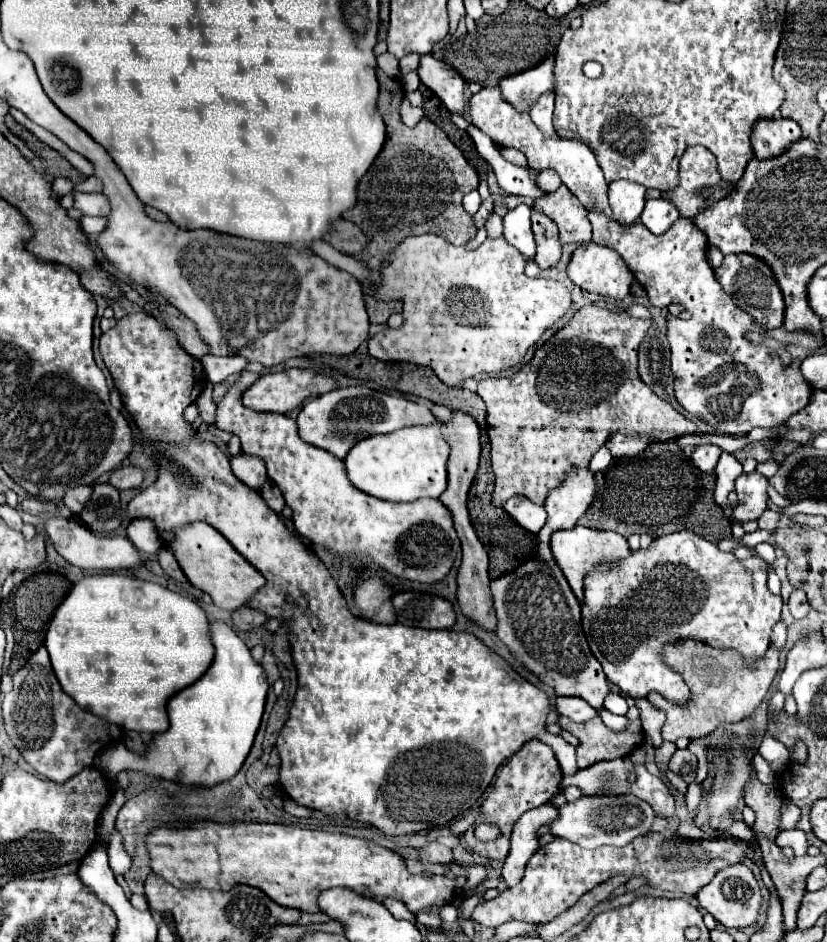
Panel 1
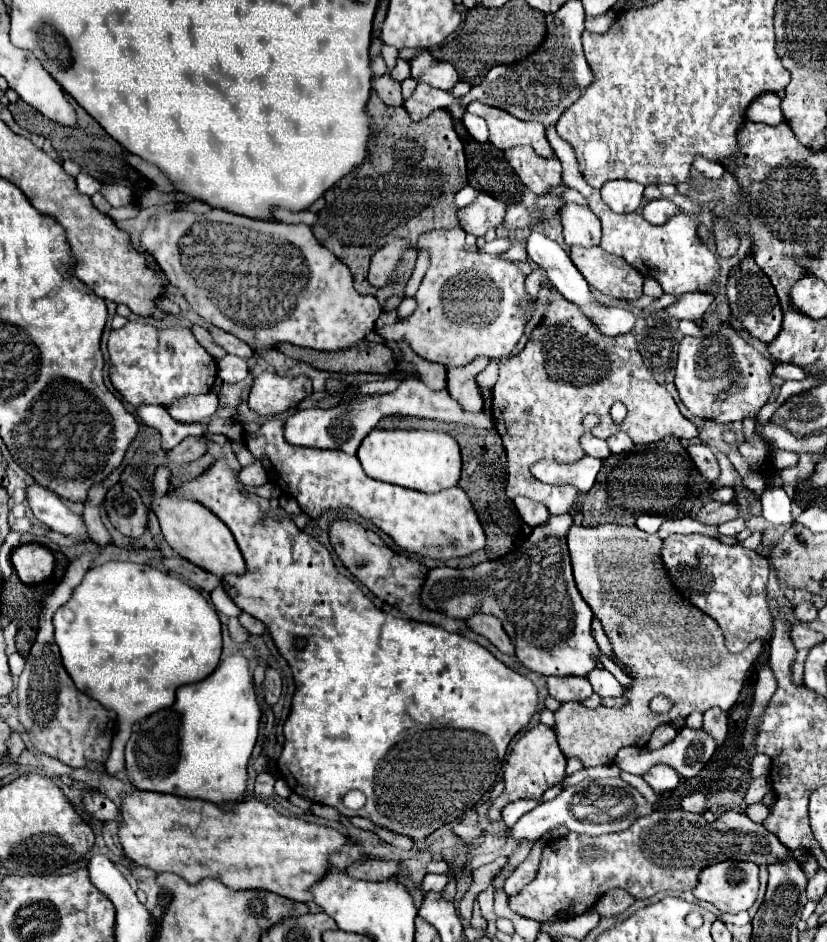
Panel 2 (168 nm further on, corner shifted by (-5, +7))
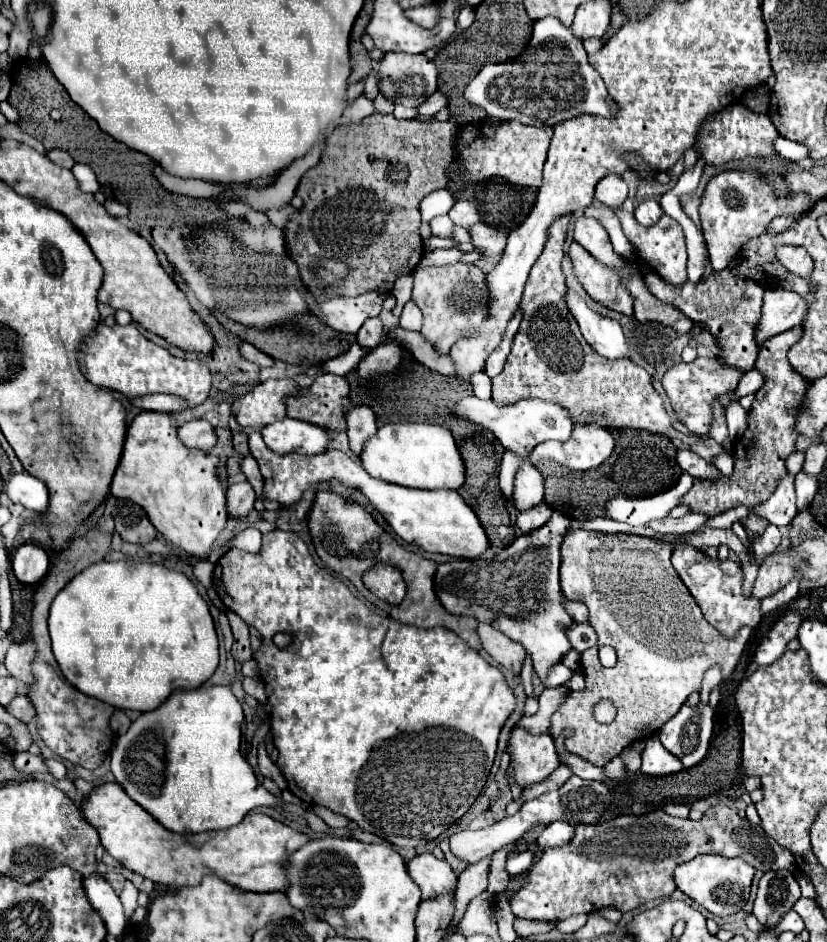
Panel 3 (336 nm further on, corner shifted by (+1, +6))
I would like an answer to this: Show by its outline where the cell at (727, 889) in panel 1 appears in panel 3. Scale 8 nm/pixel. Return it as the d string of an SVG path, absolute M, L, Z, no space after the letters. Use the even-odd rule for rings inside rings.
M702 855L702 857L694 857L688 863L678 865L678 869L674 871L674 881L682 893L686 893L692 901L702 905L706 911L718 917L728 917L728 915L736 915L746 905L750 897L750 883L754 871L756 869L752 865L746 865L746 861L742 861L740 857L726 859L720 855Z

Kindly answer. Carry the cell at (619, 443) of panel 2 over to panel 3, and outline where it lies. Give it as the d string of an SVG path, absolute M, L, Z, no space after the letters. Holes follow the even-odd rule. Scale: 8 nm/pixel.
M574 427L570 441L544 441L540 443L530 461L538 467L544 461L554 461L570 471L588 471L598 467L614 451L614 437L608 429Z

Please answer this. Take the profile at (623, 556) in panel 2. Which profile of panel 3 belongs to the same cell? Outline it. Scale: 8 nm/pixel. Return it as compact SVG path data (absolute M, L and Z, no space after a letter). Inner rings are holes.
M568 531L560 545L560 579L562 593L570 601L582 601L590 611L590 625L598 635L598 643L582 653L582 667L586 677L584 691L572 691L570 697L560 705L552 715L550 735L560 739L566 729L572 731L570 737L564 737L564 745L570 753L582 757L588 763L604 767L610 759L620 755L622 749L630 747L636 741L646 739L648 735L658 733L658 729L670 721L684 701L702 689L704 673L720 665L724 681L732 675L738 659L750 639L752 629L746 627L738 637L726 641L702 615L694 597L688 593L686 585L674 571L670 563L672 545L658 543L650 537L626 535L626 533L600 533L600 531ZM602 645L612 645L618 653L618 663L614 667L602 667L598 661L598 649ZM600 701L612 701L616 707L616 717L612 723L602 725L594 719L594 705Z

